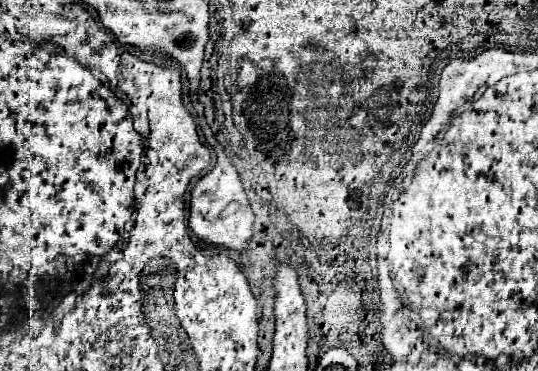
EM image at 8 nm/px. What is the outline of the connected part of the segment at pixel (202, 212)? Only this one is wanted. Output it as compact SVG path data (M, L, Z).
M194 100L194 108L198 112L200 118L200 128L208 140L208 144L214 148L216 152L216 166L212 168L210 174L202 176L196 186L192 188L192 200L190 200L190 228L194 230L194 234L206 242L206 244L220 244L226 248L234 248L234 250L242 250L246 248L246 242L252 236L252 224L254 224L254 212L250 208L248 196L244 192L244 186L238 178L236 168L230 164L230 160L224 154L224 148L216 142L214 134L210 132L208 124L204 122L204 108L198 100Z

